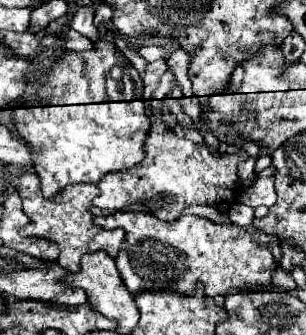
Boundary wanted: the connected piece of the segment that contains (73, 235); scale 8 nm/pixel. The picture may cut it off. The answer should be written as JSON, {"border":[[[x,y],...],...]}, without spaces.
{"border":[[[26,173],[20,177],[20,185],[18,185],[20,197],[22,197],[22,207],[24,213],[30,217],[30,225],[26,225],[22,229],[22,235],[26,237],[44,237],[50,239],[54,243],[58,243],[60,247],[60,255],[58,255],[58,263],[64,269],[70,271],[78,271],[80,269],[80,259],[86,253],[96,253],[96,251],[106,251],[110,253],[110,257],[118,257],[118,249],[120,245],[126,241],[126,233],[124,229],[112,229],[106,231],[104,227],[94,223],[94,215],[90,213],[92,207],[92,199],[98,195],[98,187],[96,185],[72,185],[70,189],[64,189],[62,193],[58,193],[58,197],[54,197],[54,201],[46,201],[42,191],[40,191],[40,179],[36,173]]]}

